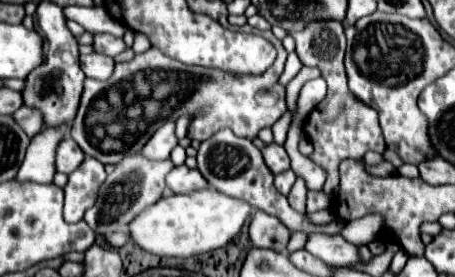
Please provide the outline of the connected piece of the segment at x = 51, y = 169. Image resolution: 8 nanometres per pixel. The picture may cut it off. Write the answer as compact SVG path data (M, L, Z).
M69 126L57 128L43 128L39 134L31 138L27 148L25 160L17 172L19 182L37 182L37 184L51 184L55 176L55 150L59 142L69 132Z

